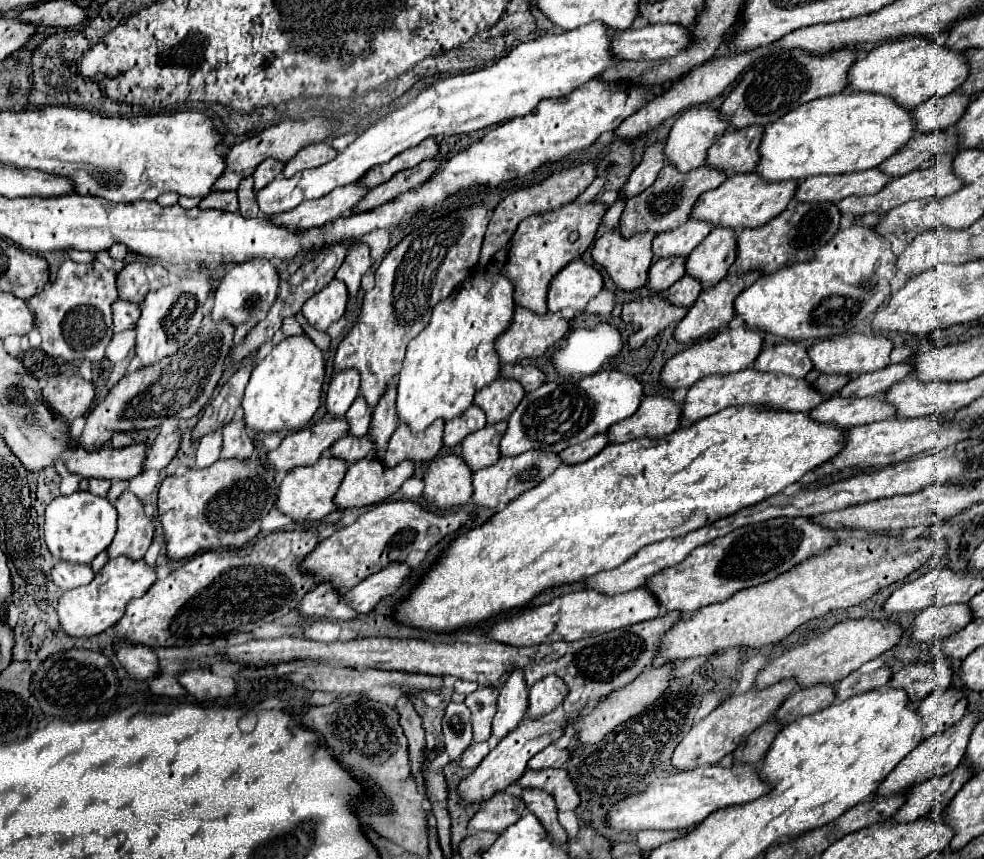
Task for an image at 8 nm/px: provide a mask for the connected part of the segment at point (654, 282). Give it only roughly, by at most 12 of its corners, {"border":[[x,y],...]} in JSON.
{"border":[[659,259],[649,269],[649,291],[669,289],[687,259]]}

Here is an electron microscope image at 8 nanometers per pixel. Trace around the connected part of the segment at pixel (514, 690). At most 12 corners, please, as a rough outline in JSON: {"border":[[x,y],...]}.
{"border":[[515,669],[499,689],[493,741],[501,741],[527,711],[529,687]]}

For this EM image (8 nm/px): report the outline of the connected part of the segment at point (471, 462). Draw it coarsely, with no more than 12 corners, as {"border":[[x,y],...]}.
{"border":[[507,419],[463,439],[461,457],[473,471],[497,463]]}

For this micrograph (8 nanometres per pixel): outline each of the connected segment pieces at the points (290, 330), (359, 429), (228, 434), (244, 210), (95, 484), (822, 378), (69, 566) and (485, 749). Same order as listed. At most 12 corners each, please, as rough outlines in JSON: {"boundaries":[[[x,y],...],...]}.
{"boundaries":[[[295,317],[283,319],[285,337],[303,335]],[[355,399],[345,419],[349,435],[361,437],[369,431],[373,409],[367,401]],[[243,419],[223,427],[223,459],[247,459],[253,441]],[[253,177],[241,181],[239,213],[255,217],[257,199],[253,191]],[[83,479],[79,489],[105,497],[111,481]],[[819,375],[813,387],[837,395],[851,375]],[[57,563],[51,575],[61,589],[95,579],[91,565]],[[471,743],[461,767],[477,767],[489,753],[487,743]]]}

